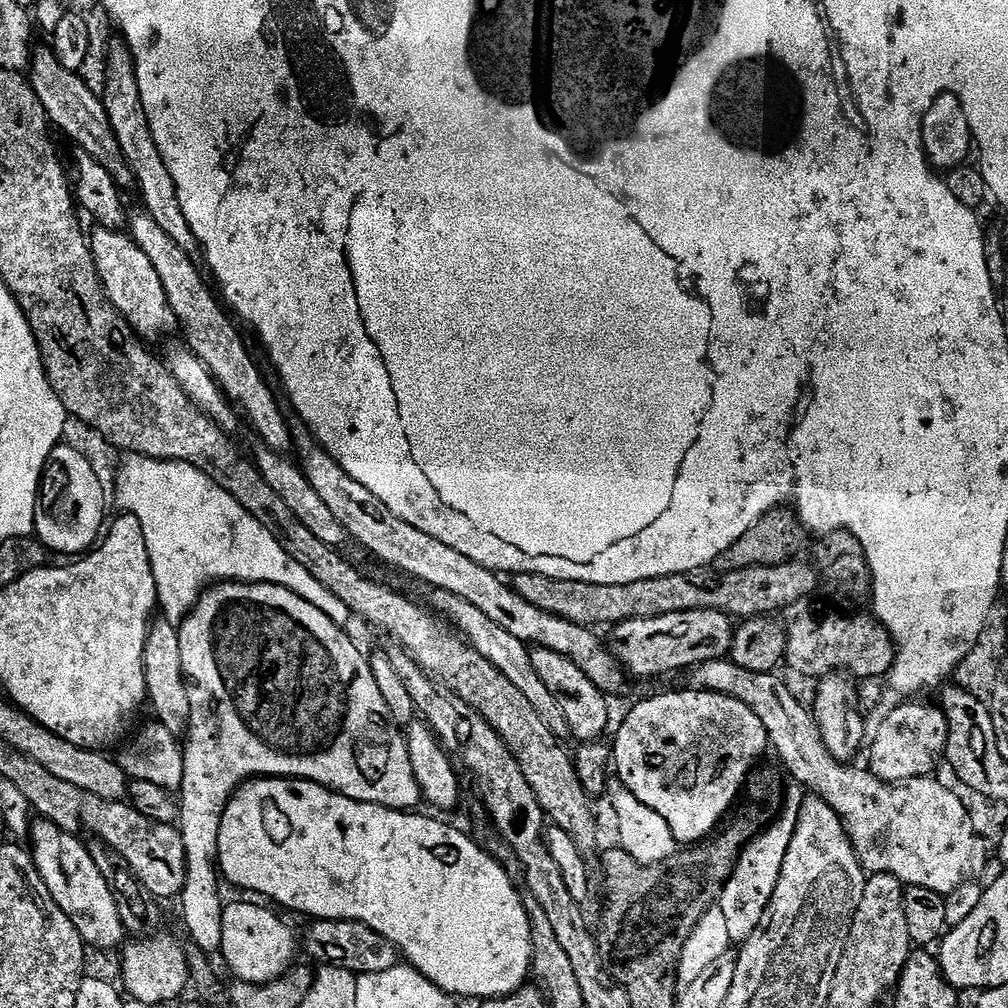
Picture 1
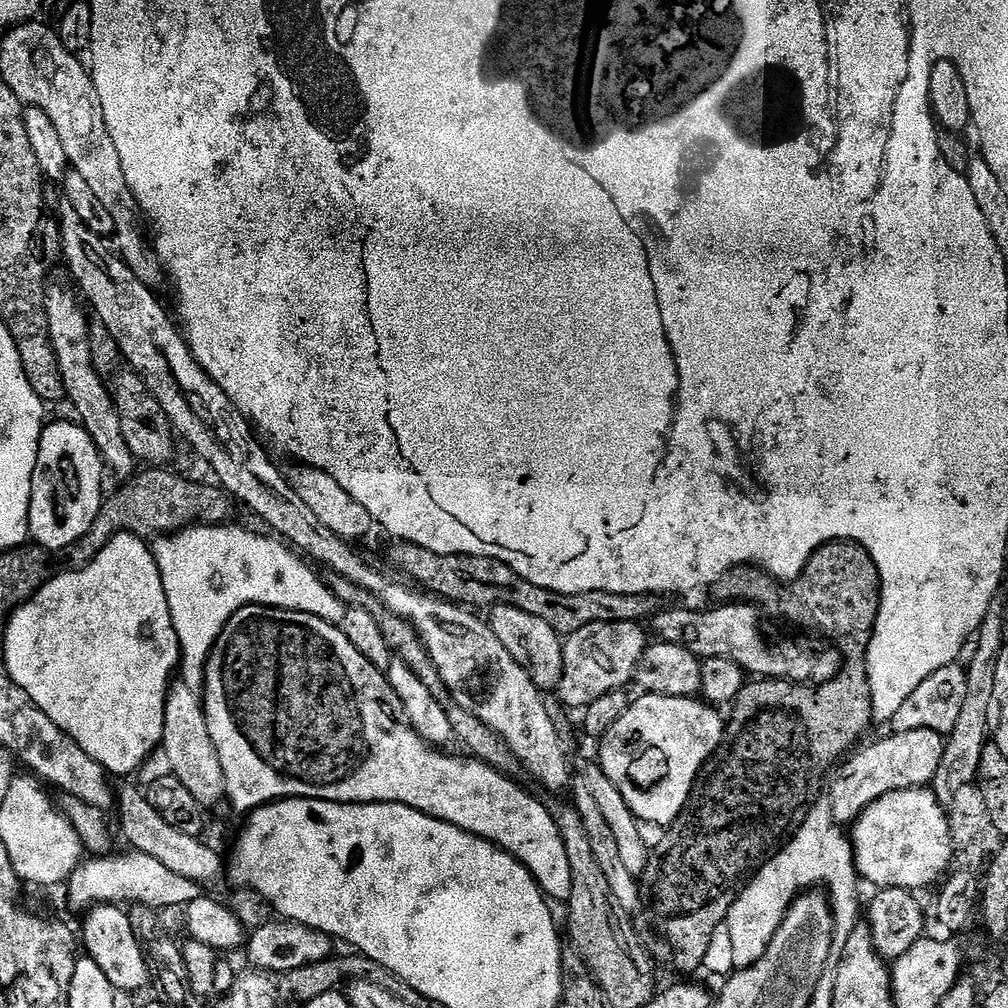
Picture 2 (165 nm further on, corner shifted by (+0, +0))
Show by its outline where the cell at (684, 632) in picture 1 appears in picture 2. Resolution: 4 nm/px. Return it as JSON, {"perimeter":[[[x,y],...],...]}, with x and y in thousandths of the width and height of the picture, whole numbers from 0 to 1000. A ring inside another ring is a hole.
{"perimeter":[[[585,617],[560,635],[558,649],[558,673],[554,689],[563,702],[578,704],[585,696],[593,696],[597,688],[616,686],[619,679],[627,679],[631,662],[638,647],[645,640],[644,628],[638,627],[631,617]]]}

